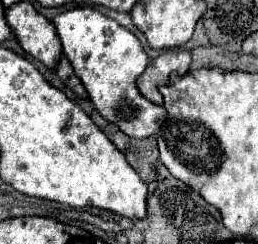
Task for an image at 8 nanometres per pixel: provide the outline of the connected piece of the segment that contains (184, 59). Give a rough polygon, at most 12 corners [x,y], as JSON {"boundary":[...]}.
{"boundary":[[164,52],[150,60],[136,86],[144,98],[162,104],[160,84],[172,72],[186,74],[190,52]]}

